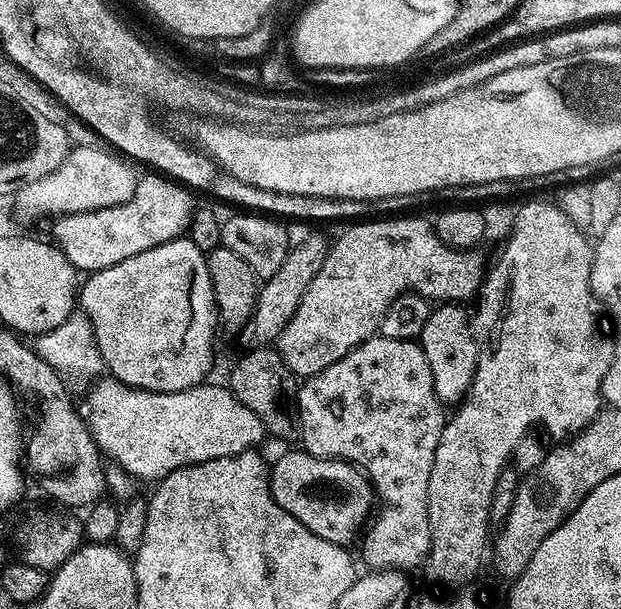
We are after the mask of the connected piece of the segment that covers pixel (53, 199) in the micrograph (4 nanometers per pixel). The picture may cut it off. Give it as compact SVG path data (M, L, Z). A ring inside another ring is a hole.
M73 146L69 150L66 161L62 165L58 165L58 169L54 169L54 173L21 186L18 192L19 210L24 210L28 215L59 217L122 205L126 201L130 201L130 197L134 197L138 178L137 172L132 172L127 165L129 166L119 154L113 153L103 146Z

